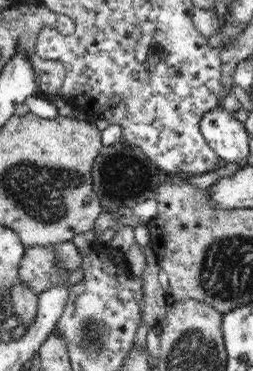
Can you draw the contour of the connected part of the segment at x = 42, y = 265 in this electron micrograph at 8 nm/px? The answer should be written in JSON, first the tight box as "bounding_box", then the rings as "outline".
{"bounding_box":[18,245,69,295],"outline":[[[46,245],[26,247],[19,266],[18,278],[27,283],[36,295],[66,284],[69,280],[69,271],[61,269],[55,261],[55,249]]]}

